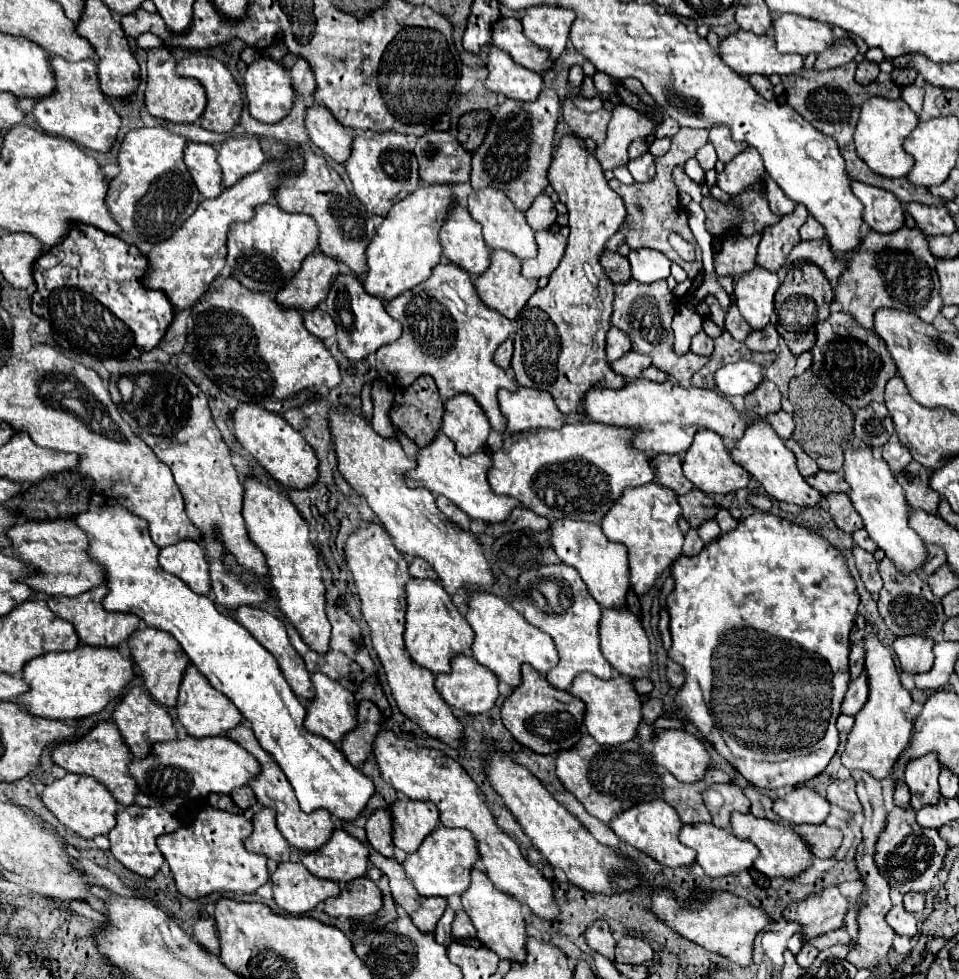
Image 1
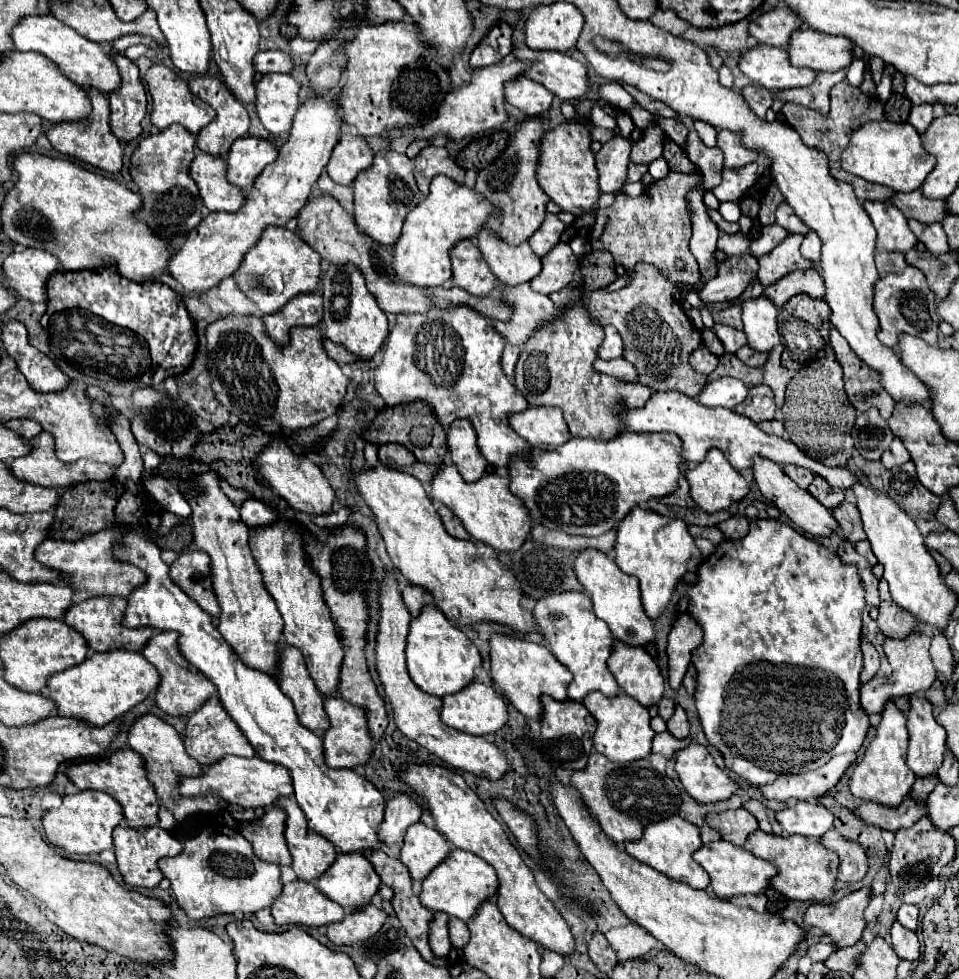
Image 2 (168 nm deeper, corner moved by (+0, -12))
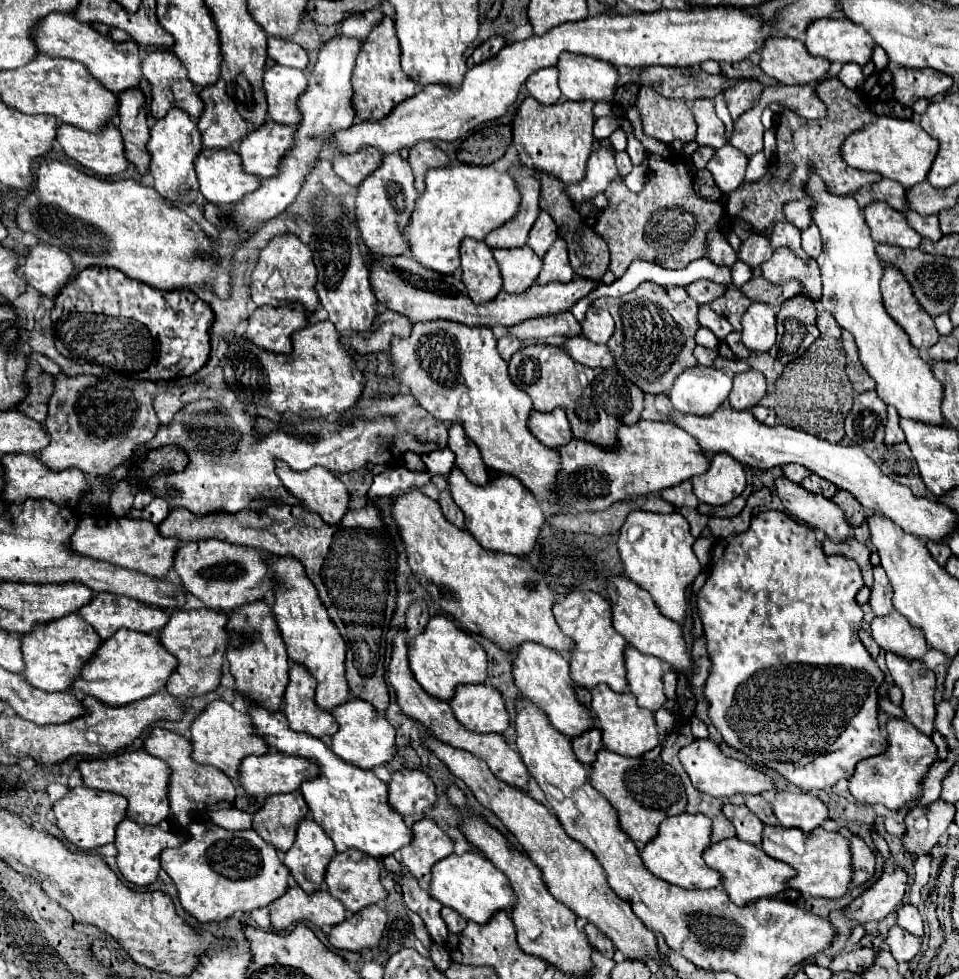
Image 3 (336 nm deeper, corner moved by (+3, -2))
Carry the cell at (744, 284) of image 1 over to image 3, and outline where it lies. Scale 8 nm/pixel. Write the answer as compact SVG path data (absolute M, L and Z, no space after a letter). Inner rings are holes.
M750 304L742 316L742 342L752 352L768 352L776 344L776 312L772 306Z

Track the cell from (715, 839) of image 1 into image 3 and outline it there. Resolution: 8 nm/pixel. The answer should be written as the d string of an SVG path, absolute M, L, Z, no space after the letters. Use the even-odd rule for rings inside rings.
M726 838L724 842L710 844L704 850L702 858L712 870L720 872L724 892L738 906L744 906L744 904L748 904L748 902L752 902L756 898L776 896L778 892L782 892L786 888L786 880L796 874L788 864L784 864L780 860L774 860L768 854L764 854L764 850L760 846L742 842L738 838Z

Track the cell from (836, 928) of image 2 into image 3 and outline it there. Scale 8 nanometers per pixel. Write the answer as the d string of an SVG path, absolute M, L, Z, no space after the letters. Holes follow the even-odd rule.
M886 864L880 878L858 898L854 898L846 906L844 914L858 924L868 924L886 918L900 904L906 892L906 882L908 878L902 868Z

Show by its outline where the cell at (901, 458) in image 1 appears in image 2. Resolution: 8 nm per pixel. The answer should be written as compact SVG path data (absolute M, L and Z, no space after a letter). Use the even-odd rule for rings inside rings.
M895 438L891 448L881 456L881 462L883 462L885 468L895 468L899 464L905 464L907 460L909 460L909 452L907 452L907 448L903 446L903 442L899 438Z

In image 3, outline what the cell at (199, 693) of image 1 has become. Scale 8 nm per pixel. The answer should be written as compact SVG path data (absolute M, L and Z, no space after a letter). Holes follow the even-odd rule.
M222 700L210 702L194 718L194 722L190 726L190 734L192 734L192 758L196 762L204 762L204 764L212 764L212 766L220 768L230 778L236 778L242 758L246 758L250 754L266 754L270 750L268 744L254 734L250 716L246 712L234 710L232 704L222 702Z

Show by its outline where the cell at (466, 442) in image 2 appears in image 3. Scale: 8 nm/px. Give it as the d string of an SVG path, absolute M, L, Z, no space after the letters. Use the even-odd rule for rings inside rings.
M460 424L450 426L448 448L456 454L456 466L468 476L470 482L474 482L474 484L486 484L488 482L488 470L486 470L486 464L482 462L480 450L466 436L466 432Z

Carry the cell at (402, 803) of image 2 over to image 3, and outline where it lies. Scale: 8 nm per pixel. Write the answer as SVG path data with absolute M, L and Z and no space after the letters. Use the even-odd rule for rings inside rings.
M422 770L394 772L388 782L388 804L402 816L422 814L436 802L434 782Z

